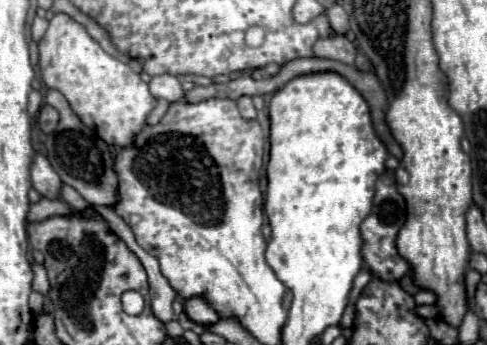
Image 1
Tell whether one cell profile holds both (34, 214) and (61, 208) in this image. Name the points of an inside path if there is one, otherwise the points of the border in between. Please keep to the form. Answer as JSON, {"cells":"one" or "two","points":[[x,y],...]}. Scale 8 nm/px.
{"cells":"one","points":[[48,208]]}

